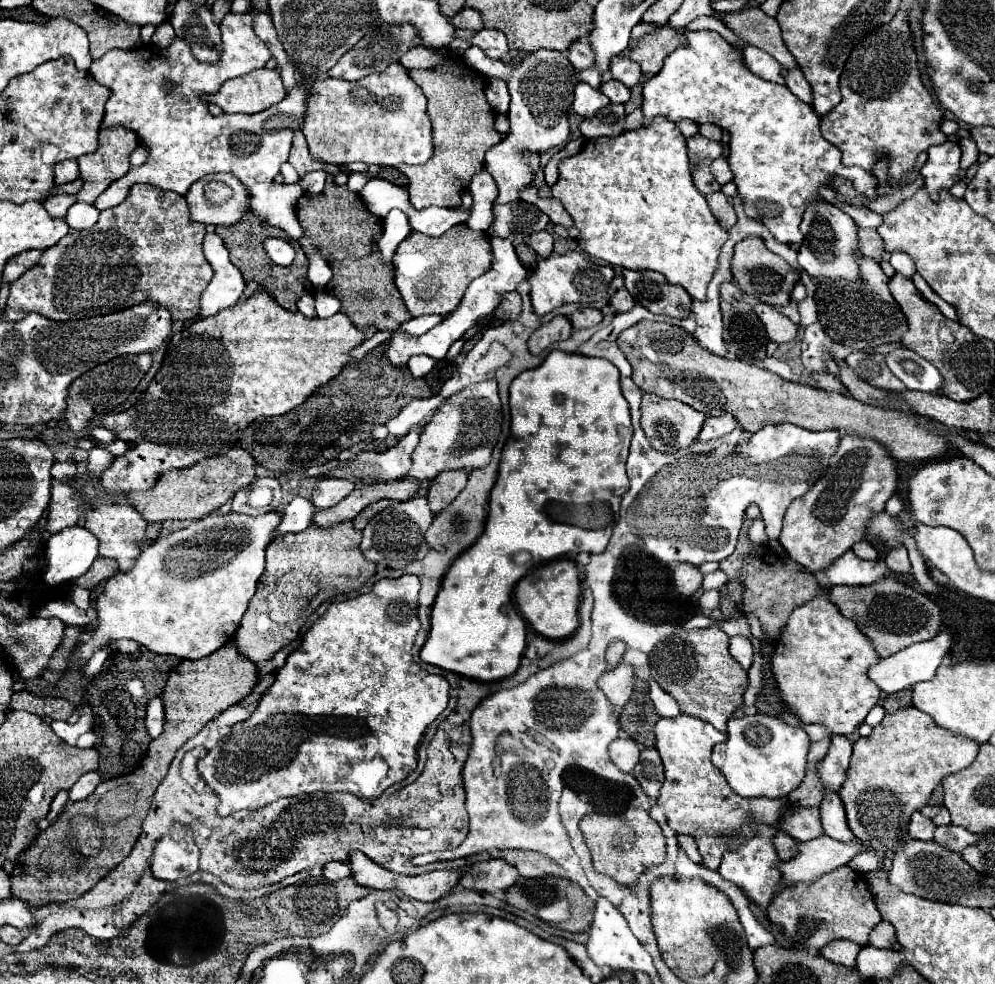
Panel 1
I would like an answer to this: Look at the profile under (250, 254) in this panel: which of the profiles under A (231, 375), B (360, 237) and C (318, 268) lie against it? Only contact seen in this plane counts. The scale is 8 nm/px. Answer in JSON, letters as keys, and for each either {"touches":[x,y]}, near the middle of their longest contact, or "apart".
{"A":{"touches":[276,301]},"B":{"touches":[302,248]},"C":{"touches":[307,274]}}

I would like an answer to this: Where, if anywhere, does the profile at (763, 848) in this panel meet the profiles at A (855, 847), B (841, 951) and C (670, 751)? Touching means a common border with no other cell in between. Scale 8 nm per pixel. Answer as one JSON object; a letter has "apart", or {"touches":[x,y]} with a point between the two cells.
{"A":{"touches":[779,875]},"B":"apart","C":{"touches":[745,842]}}

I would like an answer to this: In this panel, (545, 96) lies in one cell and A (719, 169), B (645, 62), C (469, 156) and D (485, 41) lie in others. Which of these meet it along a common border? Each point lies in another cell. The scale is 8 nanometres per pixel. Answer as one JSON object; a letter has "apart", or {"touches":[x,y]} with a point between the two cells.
{"A":"apart","B":"apart","C":{"touches":[470,67]},"D":{"touches":[486,53]}}

